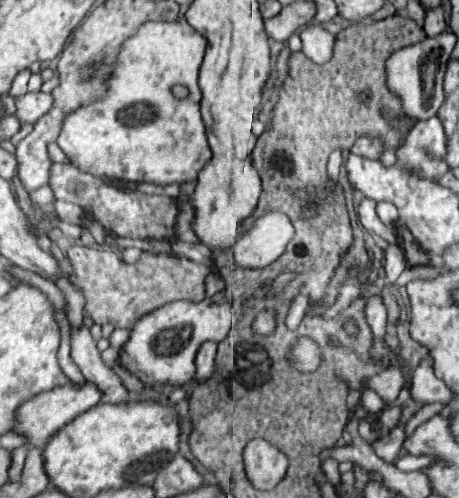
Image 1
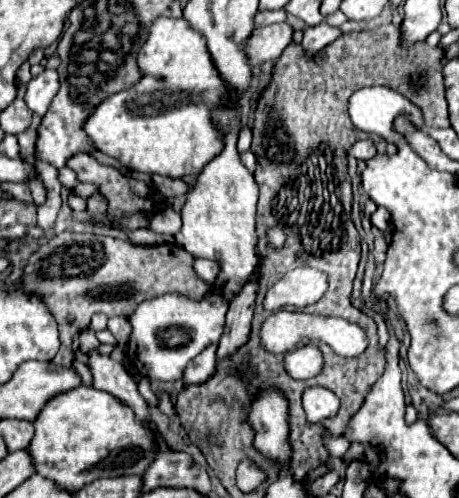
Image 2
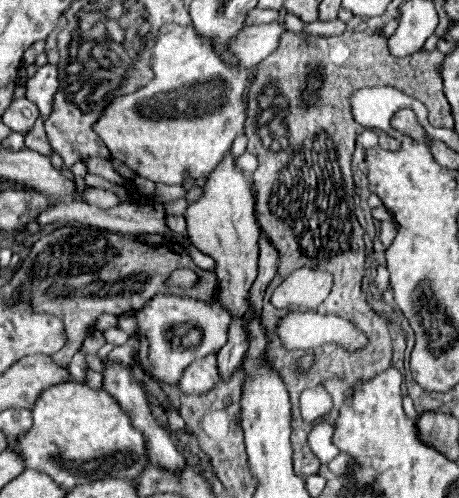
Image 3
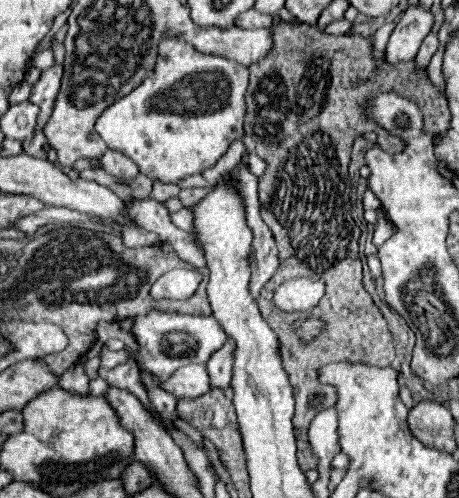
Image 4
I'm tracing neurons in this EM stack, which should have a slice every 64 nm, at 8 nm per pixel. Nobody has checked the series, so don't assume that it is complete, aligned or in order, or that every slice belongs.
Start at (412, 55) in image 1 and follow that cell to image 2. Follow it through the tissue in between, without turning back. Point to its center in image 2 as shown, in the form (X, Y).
(445, 43)

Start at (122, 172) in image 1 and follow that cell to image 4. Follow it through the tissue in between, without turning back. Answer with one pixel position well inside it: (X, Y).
(177, 124)

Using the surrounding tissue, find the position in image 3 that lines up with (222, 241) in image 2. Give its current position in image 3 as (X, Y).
(225, 240)

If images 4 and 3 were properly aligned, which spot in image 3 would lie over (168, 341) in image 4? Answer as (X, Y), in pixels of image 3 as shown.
(175, 336)

